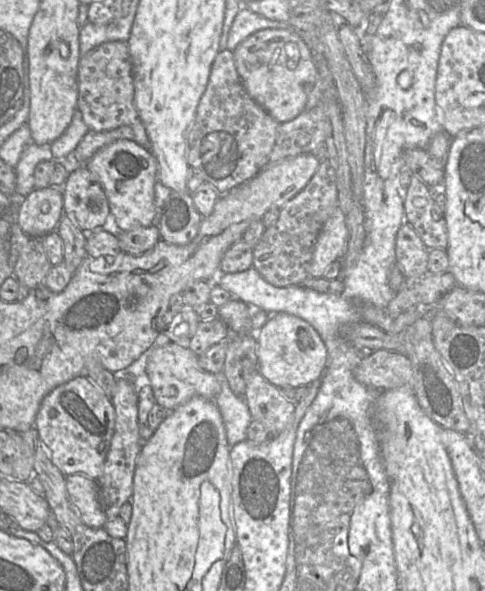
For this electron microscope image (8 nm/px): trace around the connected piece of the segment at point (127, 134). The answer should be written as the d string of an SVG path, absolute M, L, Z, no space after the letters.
M121 126L113 130L99 132L89 130L71 154L71 163L85 165L98 150L123 139L134 139L131 127Z

